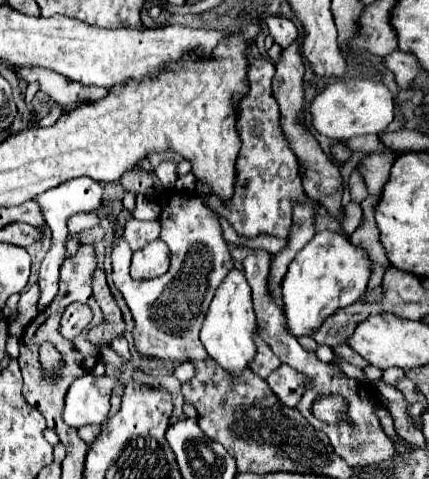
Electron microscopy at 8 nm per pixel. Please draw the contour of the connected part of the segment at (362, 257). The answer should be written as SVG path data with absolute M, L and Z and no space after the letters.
M319 231L313 239L295 255L289 271L281 283L283 311L287 315L287 327L291 335L311 335L327 315L339 307L347 307L363 297L371 279L371 265L367 251L353 245L347 235L333 231Z

